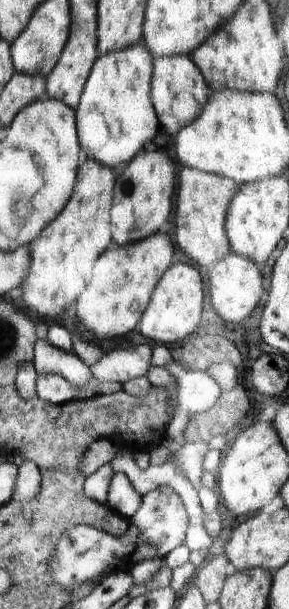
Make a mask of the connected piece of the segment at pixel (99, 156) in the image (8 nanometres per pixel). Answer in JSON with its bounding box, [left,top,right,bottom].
[75,39,161,173]

